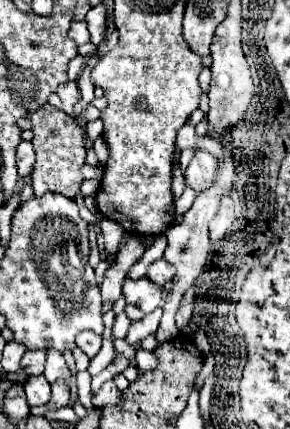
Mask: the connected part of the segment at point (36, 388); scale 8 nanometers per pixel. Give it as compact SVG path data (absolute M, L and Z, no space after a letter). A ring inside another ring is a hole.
M28 376L28 380L24 382L24 390L30 406L42 406L50 400L50 384L44 376Z

